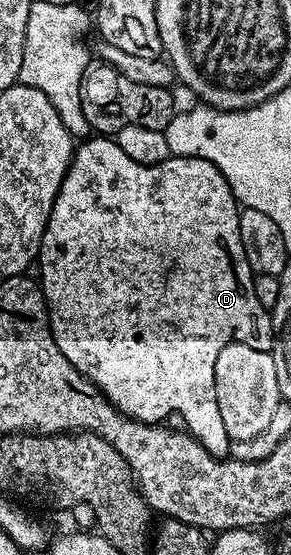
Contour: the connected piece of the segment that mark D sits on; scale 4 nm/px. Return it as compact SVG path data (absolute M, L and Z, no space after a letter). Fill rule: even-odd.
M88 137L76 146L71 164L61 183L61 189L53 201L43 240L39 243L37 268L38 282L47 298L47 314L51 321L51 332L57 341L57 349L65 353L69 365L82 373L90 383L94 383L103 396L123 415L139 423L162 424L171 413L181 413L186 430L215 459L225 459L231 453L231 438L225 433L221 421L221 409L217 409L217 389L215 388L215 366L221 349L230 343L244 343L253 349L270 351L275 341L271 313L261 305L255 292L255 272L245 257L245 245L241 245L241 225L239 212L241 205L235 200L235 191L229 189L229 181L213 165L201 157L181 157L171 155L157 164L141 164L121 149L111 137Z

